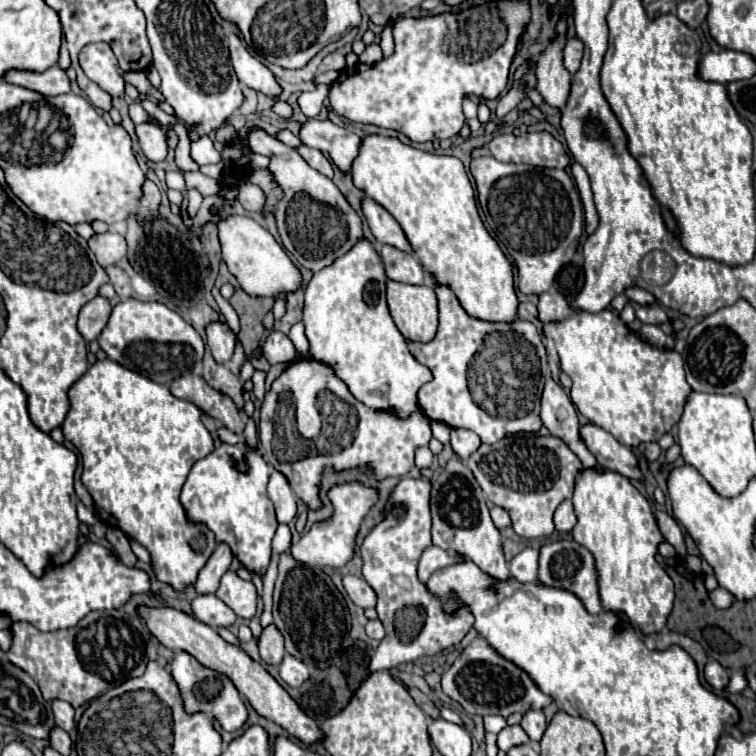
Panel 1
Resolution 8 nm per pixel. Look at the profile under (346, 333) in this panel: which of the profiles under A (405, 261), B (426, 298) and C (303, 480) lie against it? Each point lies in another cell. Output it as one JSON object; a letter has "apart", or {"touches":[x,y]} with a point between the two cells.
{"A":{"touches":[382,262]},"B":{"touches":[391,316]},"C":{"touches":[355,396]}}

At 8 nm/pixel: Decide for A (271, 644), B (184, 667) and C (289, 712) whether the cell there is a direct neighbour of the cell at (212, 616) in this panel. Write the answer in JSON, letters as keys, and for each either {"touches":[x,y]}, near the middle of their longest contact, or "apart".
{"A":"apart","B":"apart","C":{"touches":[204,622]}}

